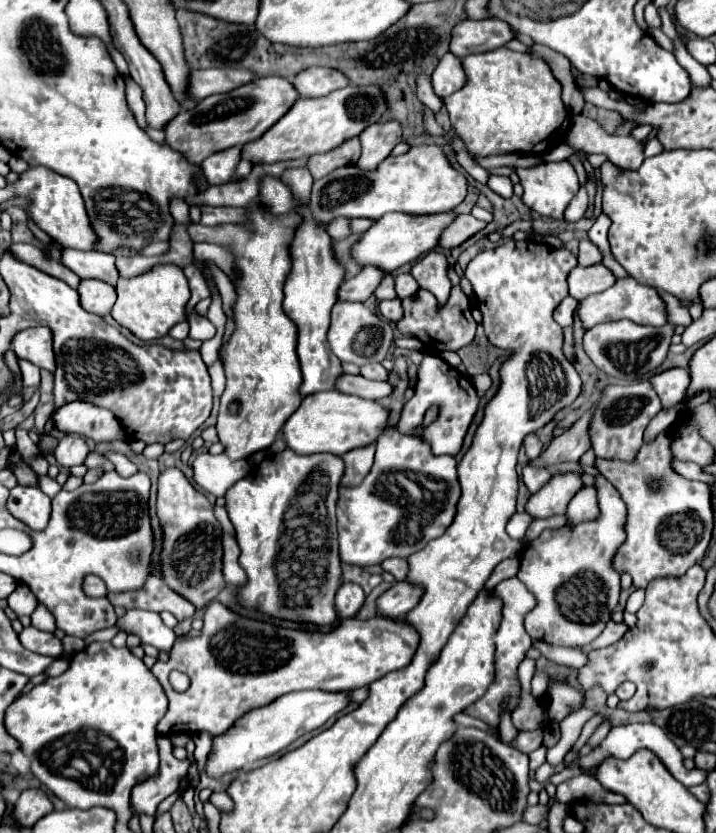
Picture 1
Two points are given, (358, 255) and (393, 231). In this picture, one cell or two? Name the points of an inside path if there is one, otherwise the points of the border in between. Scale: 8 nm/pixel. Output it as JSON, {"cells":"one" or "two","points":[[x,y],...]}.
{"cells":"one","points":[[378,245]]}

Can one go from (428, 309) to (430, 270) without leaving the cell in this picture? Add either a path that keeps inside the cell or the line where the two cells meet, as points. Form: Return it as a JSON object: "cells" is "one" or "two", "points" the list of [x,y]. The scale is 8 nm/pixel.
{"cells":"two","points":[[420,288],[430,291],[436,297],[438,304],[441,306],[447,302],[447,299],[449,299],[449,295],[451,294],[452,288],[454,287]]}

